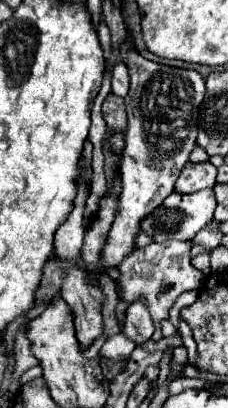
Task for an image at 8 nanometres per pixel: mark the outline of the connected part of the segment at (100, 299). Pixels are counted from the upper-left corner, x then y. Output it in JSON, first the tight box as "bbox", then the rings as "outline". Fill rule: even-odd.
{"bbox":[62,267,104,349],"outline":[[[68,267],[68,275],[62,283],[62,297],[68,305],[72,305],[72,311],[76,313],[74,327],[80,349],[88,349],[104,331],[104,293],[84,279],[82,269]]]}

